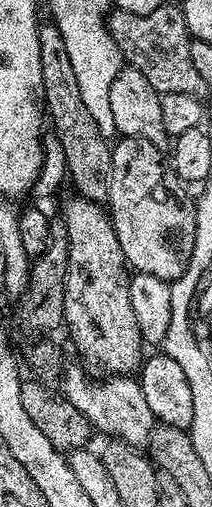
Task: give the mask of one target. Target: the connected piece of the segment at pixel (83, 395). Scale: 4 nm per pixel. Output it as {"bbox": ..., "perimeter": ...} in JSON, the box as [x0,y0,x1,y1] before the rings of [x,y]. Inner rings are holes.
{"bbox":[61,366,156,447],"perimeter":[[[70,366],[62,378],[61,395],[89,420],[93,429],[108,434],[107,437],[127,442],[129,446],[145,447],[151,440],[156,419],[145,399],[141,383],[135,377],[125,375],[95,379],[88,377],[80,367]]]}

